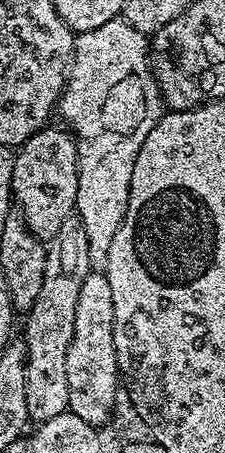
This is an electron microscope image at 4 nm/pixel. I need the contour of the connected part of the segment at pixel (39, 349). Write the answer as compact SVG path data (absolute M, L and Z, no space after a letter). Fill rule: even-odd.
M80 219L63 221L59 233L48 240L45 248L43 289L35 297L35 305L27 313L23 338L27 349L27 413L34 424L40 425L59 417L69 409L67 397L67 349L75 333L75 309L79 289L91 273L91 253L87 253L87 229Z

